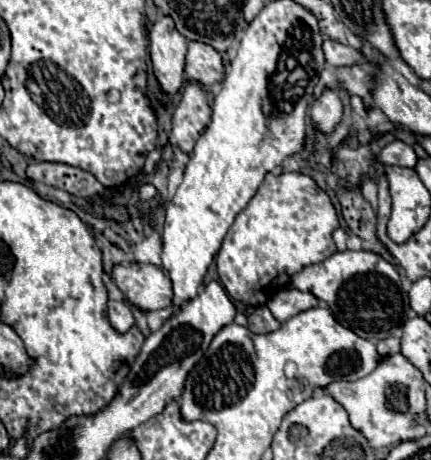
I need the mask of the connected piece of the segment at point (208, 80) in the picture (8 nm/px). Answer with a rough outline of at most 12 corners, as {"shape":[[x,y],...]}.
{"shape":[[190,41],[186,77],[206,87],[220,85],[226,67],[220,53]]}

